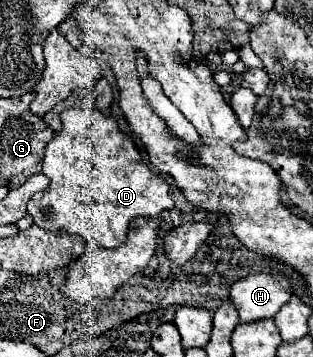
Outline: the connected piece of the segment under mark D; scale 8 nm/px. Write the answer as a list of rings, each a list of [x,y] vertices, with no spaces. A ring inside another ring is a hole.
[[[68,107],[68,109],[62,111],[60,119],[62,119],[62,131],[46,145],[46,151],[44,151],[44,169],[42,169],[42,171],[44,171],[46,177],[50,177],[52,183],[50,183],[50,187],[48,187],[46,191],[34,195],[34,197],[30,199],[30,203],[28,203],[28,213],[34,217],[34,223],[36,223],[36,225],[40,225],[40,227],[44,227],[44,229],[48,229],[48,231],[54,231],[54,233],[66,231],[68,235],[82,235],[88,243],[96,243],[96,245],[100,245],[100,247],[114,249],[114,247],[118,247],[118,245],[124,243],[126,231],[128,231],[128,223],[130,223],[134,217],[138,217],[138,215],[144,215],[144,217],[158,217],[164,209],[172,209],[172,207],[174,207],[174,201],[170,199],[170,193],[168,193],[168,191],[170,191],[170,185],[142,159],[142,155],[140,155],[138,147],[134,145],[134,141],[118,129],[116,121],[114,121],[110,115],[104,115],[102,111],[98,111],[98,109],[88,109],[88,107]]]

